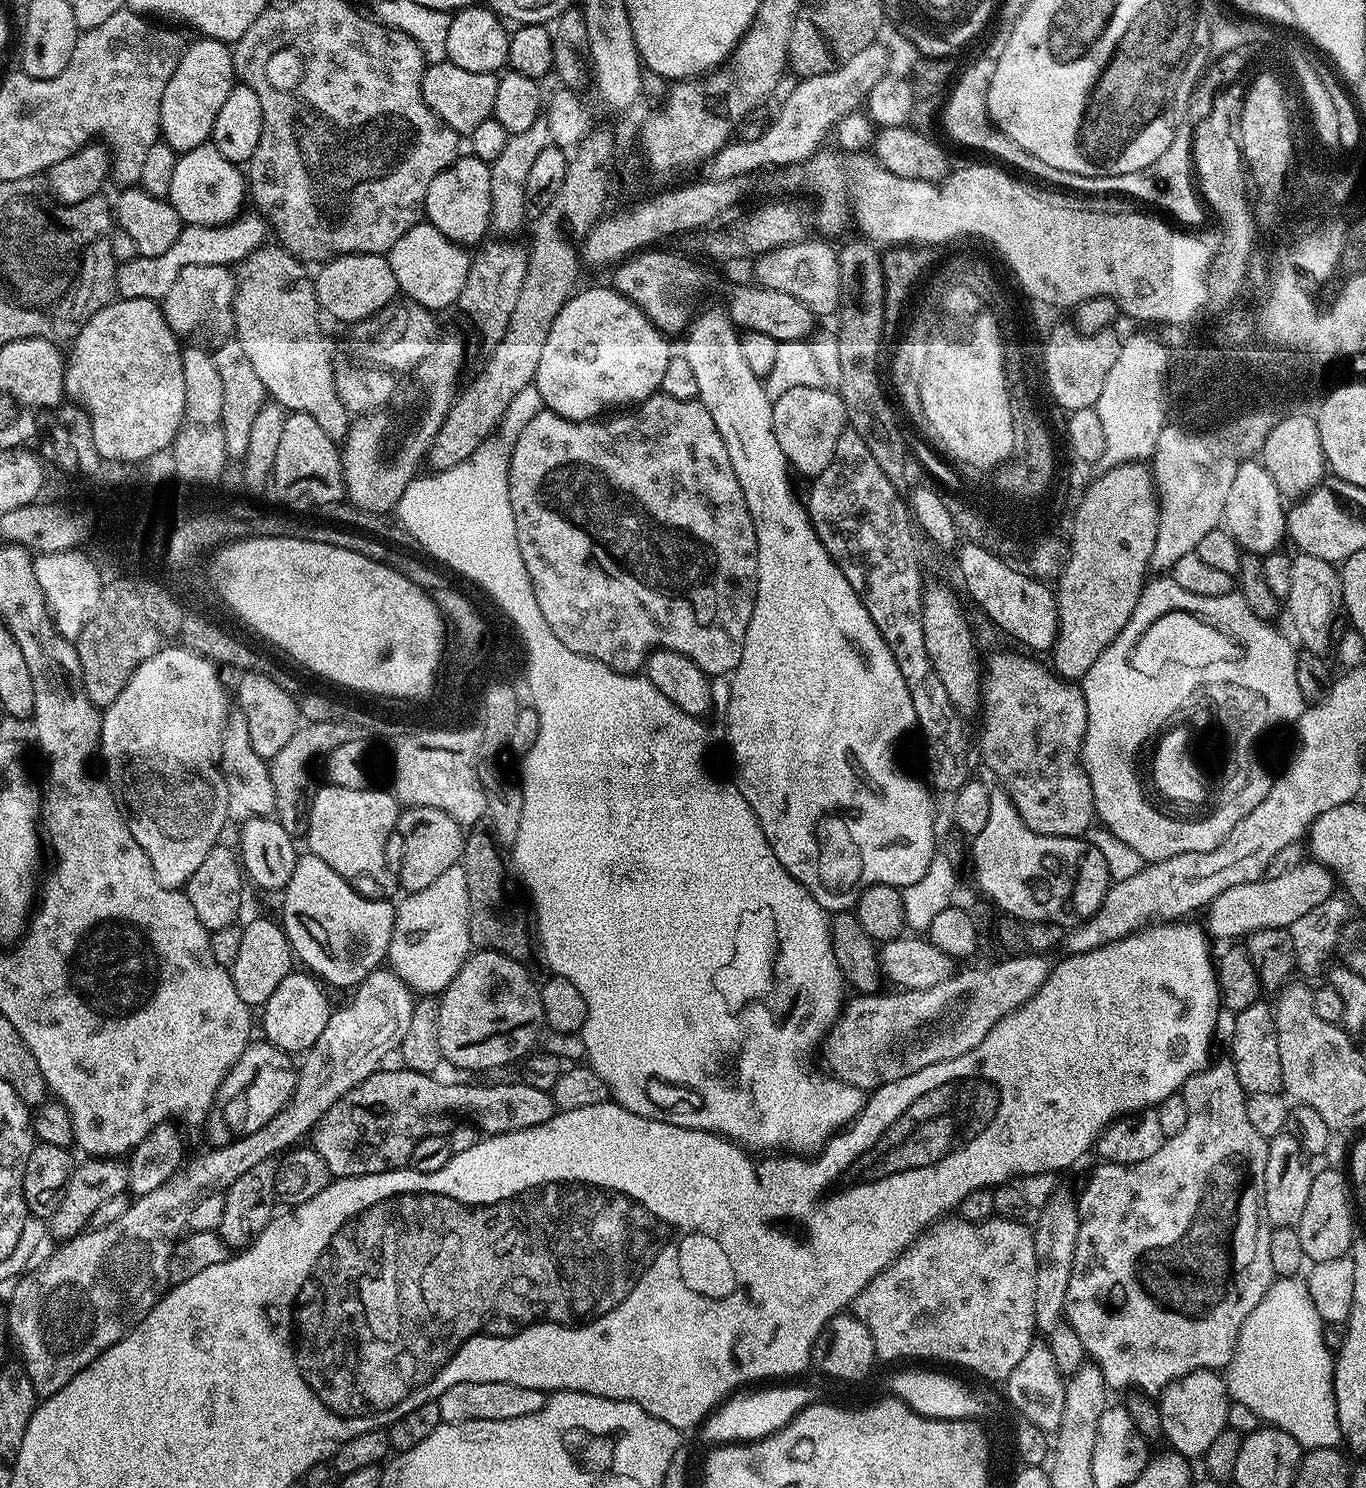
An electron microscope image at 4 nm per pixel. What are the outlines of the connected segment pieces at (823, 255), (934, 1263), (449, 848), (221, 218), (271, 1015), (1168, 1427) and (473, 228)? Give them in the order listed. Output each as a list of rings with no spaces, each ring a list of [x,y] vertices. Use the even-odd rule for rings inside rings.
[[[801,238],[796,243],[782,245],[772,252],[765,252],[755,262],[756,276],[765,289],[798,298],[817,317],[828,316],[839,309],[840,304],[840,270],[836,265],[836,252],[820,240]]]
[[[948,1214],[931,1223],[904,1252],[900,1253],[887,1268],[883,1268],[872,1281],[864,1287],[850,1305],[851,1315],[860,1320],[862,1326],[870,1332],[870,1338],[876,1347],[876,1355],[883,1360],[900,1360],[903,1356],[917,1356],[920,1360],[945,1360],[948,1364],[957,1364],[960,1368],[969,1368],[988,1380],[1004,1382],[1017,1364],[1025,1358],[1034,1345],[1032,1335],[1038,1332],[1034,1314],[1036,1297],[1036,1238],[1031,1227],[1019,1224],[1019,1219],[993,1214],[988,1219],[977,1222],[964,1220],[959,1214]]]
[[[430,806],[405,807],[396,822],[398,840],[404,843],[404,861],[400,864],[400,884],[405,893],[411,894],[430,886],[438,874],[457,867],[464,854],[465,829],[450,814]]]
[[[211,143],[183,153],[172,167],[167,201],[188,226],[228,224],[241,215],[246,194],[246,176]]]
[[[293,970],[278,982],[278,990],[262,1006],[264,1012],[264,1036],[267,1043],[273,1044],[285,1054],[303,1054],[318,1041],[322,1030],[326,1029],[330,1006],[328,996],[320,990],[319,984],[299,970]]]
[[[1211,1368],[1196,1371],[1173,1380],[1158,1396],[1163,1439],[1168,1439],[1171,1451],[1185,1458],[1203,1457],[1210,1444],[1226,1428],[1230,1397],[1225,1377]]]
[[[461,155],[444,172],[438,173],[430,184],[430,190],[424,199],[424,216],[427,223],[455,244],[479,245],[485,239],[483,236],[493,227],[491,167],[476,156]]]

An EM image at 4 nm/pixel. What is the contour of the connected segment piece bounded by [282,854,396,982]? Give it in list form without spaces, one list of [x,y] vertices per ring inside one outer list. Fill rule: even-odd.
[[[311,854],[297,855],[293,876],[282,891],[282,897],[284,897],[282,927],[293,949],[312,948],[315,944],[324,943],[328,947],[329,954],[338,963],[345,964],[352,971],[354,981],[360,982],[385,963],[394,930],[396,908],[388,905],[384,900],[371,900],[370,897],[363,896],[352,888],[355,887],[334,870],[330,870],[330,866],[322,862],[322,858]]]

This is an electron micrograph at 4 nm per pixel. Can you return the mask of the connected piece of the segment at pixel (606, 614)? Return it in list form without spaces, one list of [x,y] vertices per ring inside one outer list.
[[[657,394],[651,396],[650,399],[639,405],[638,410],[633,416],[620,416],[624,414],[616,414],[613,420],[609,418],[601,419],[599,422],[581,422],[578,420],[567,420],[559,416],[556,412],[542,410],[527,427],[523,429],[520,436],[515,439],[515,448],[510,454],[510,471],[508,474],[508,485],[510,486],[510,498],[512,499],[512,508],[516,511],[516,537],[520,543],[520,553],[522,554],[522,562],[526,566],[528,576],[532,580],[532,589],[534,596],[538,598],[538,608],[542,610],[542,616],[546,618],[548,628],[558,638],[558,642],[562,642],[562,646],[566,646],[570,651],[576,653],[581,658],[597,660],[598,663],[604,664],[608,668],[612,668],[615,672],[627,672],[636,674],[645,667],[646,661],[653,652],[659,648],[668,648],[671,652],[682,654],[686,658],[690,658],[700,667],[703,672],[708,673],[709,677],[716,676],[727,677],[736,671],[738,662],[742,662],[742,650],[746,642],[746,630],[750,626],[750,618],[754,614],[754,606],[756,605],[756,579],[758,578],[758,558],[756,557],[756,527],[752,521],[750,510],[746,506],[746,498],[742,486],[738,482],[738,478],[734,474],[734,466],[730,460],[728,447],[724,444],[722,434],[718,434],[718,426],[714,426],[714,418],[710,414],[710,410],[699,399],[689,398],[687,400],[679,400],[677,396],[666,396]]]

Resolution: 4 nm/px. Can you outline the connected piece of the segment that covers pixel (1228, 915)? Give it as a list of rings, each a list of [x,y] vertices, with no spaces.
[[[1307,863],[1300,864],[1289,872],[1280,872],[1277,876],[1268,874],[1259,880],[1250,881],[1249,884],[1239,884],[1230,886],[1230,890],[1222,890],[1222,894],[1218,894],[1207,905],[1207,931],[1213,937],[1216,935],[1220,940],[1232,942],[1236,940],[1235,936],[1247,938],[1263,928],[1287,929],[1303,916],[1316,912],[1332,896],[1333,873],[1325,865]]]

